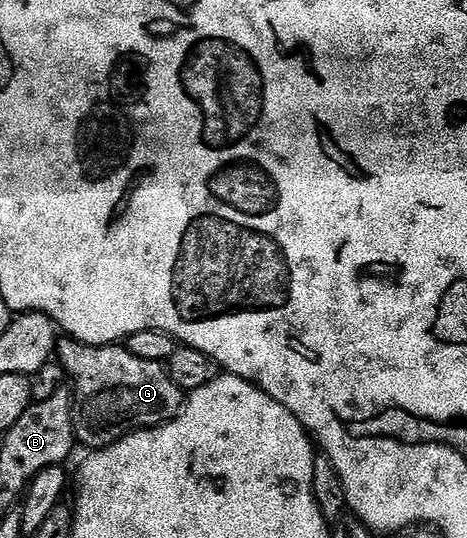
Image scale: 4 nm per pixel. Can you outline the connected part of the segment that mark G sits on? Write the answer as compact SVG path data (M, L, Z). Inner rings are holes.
M66 336L57 343L56 358L72 383L75 439L91 451L103 450L135 430L171 422L182 413L184 391L172 380L169 369L161 362L132 356L125 345L88 346Z

